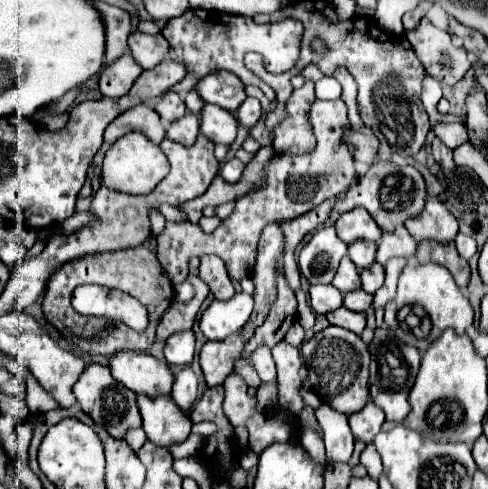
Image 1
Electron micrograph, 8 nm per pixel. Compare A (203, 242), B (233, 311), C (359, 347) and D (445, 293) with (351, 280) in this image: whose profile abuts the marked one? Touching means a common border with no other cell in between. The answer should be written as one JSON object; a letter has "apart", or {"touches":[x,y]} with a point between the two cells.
{"A":"apart","B":"apart","C":"apart","D":"apart"}

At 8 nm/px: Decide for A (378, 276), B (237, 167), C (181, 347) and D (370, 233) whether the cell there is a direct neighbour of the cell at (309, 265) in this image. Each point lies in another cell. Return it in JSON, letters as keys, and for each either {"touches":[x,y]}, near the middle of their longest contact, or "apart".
{"A":"apart","B":"apart","C":"apart","D":{"touches":[339,237]}}

